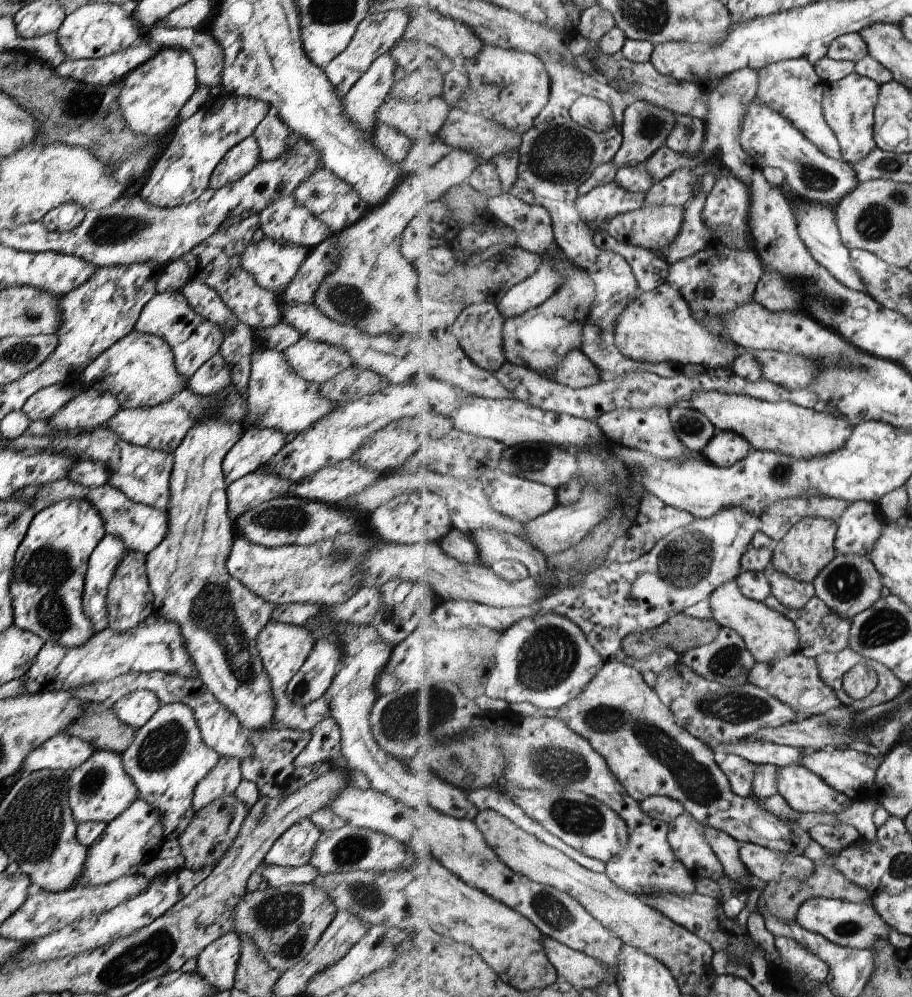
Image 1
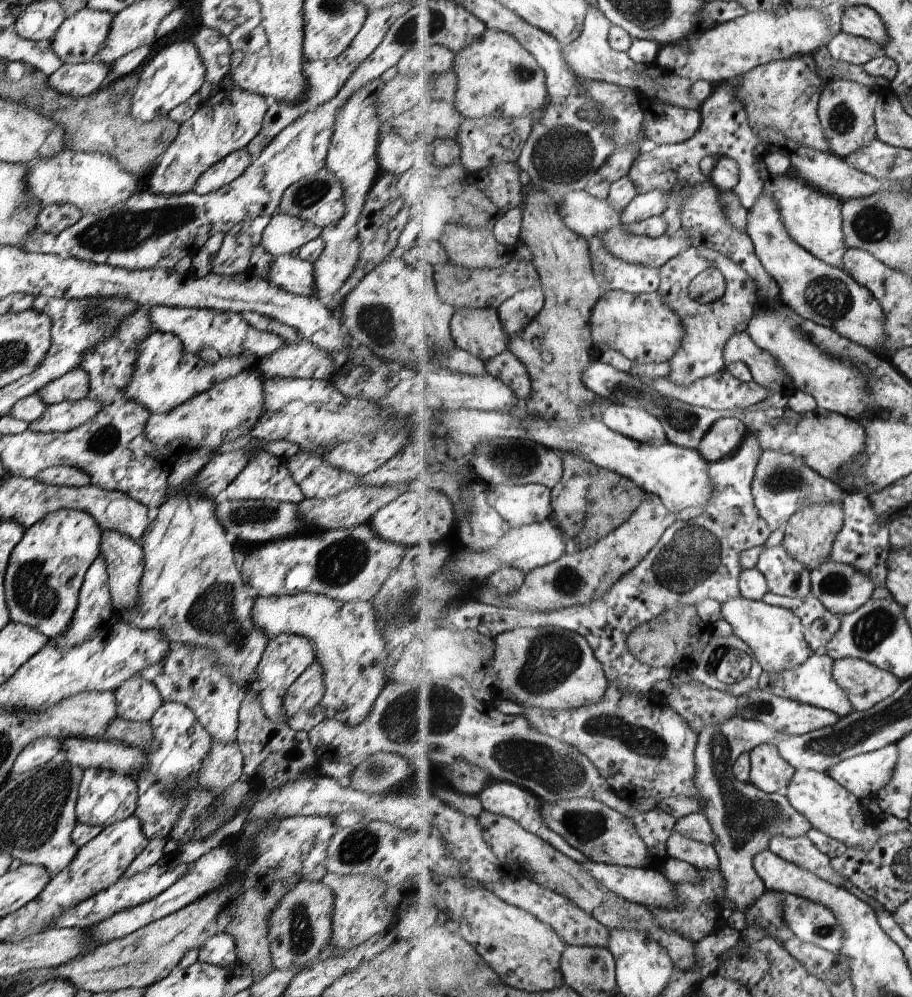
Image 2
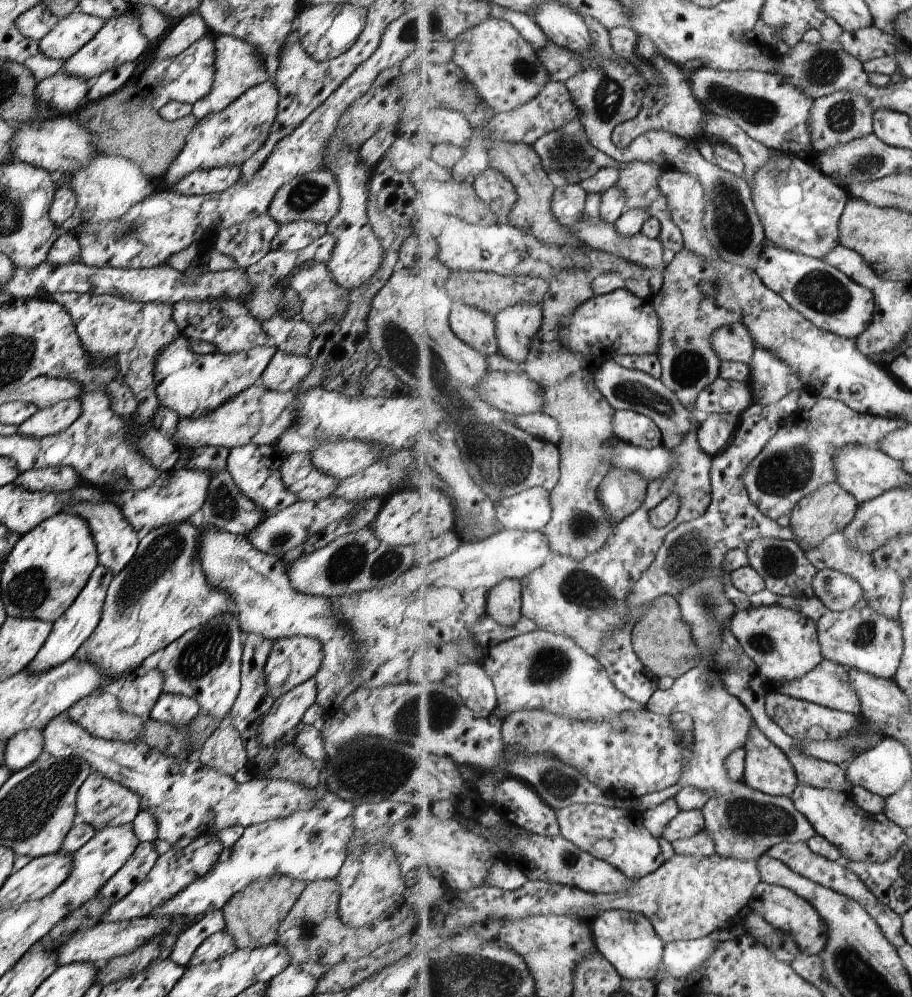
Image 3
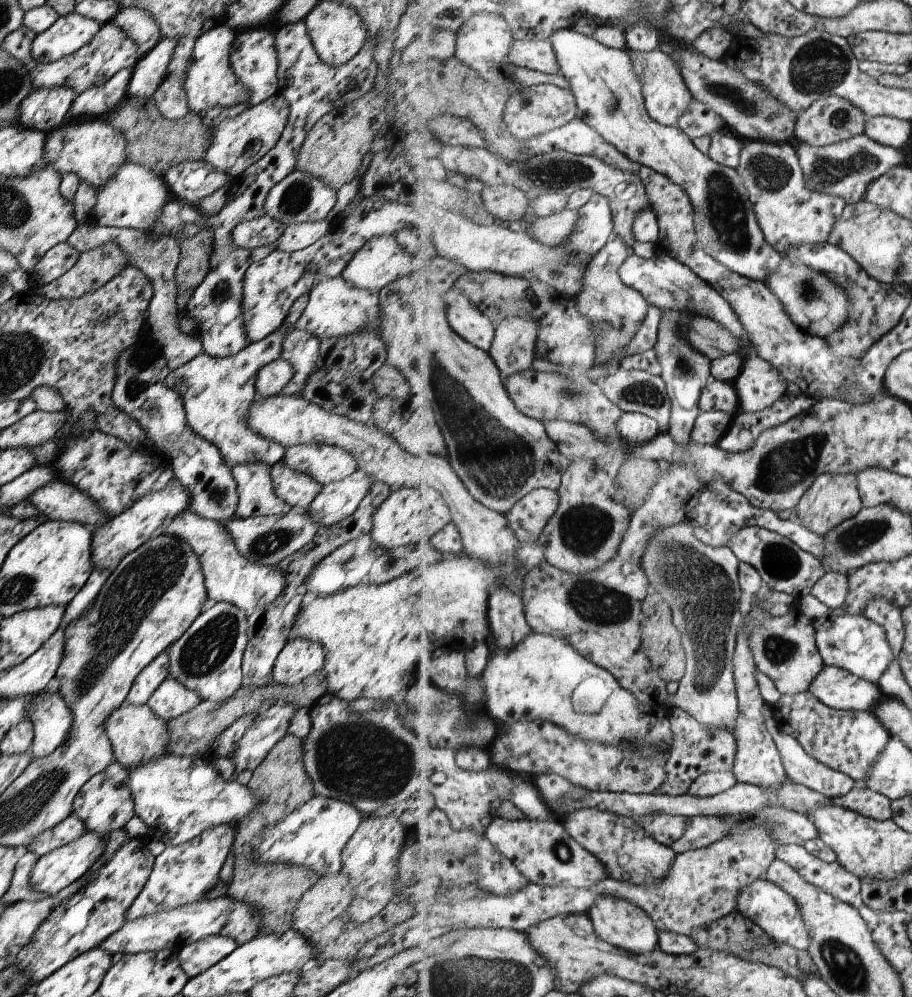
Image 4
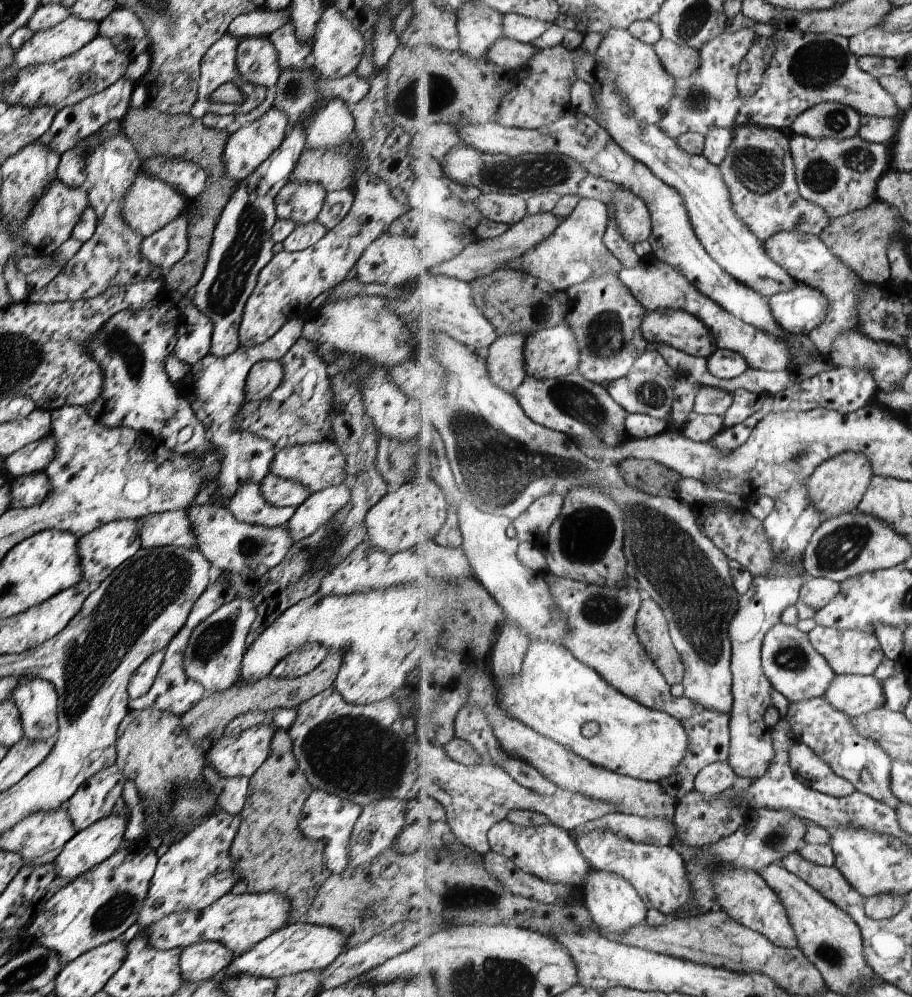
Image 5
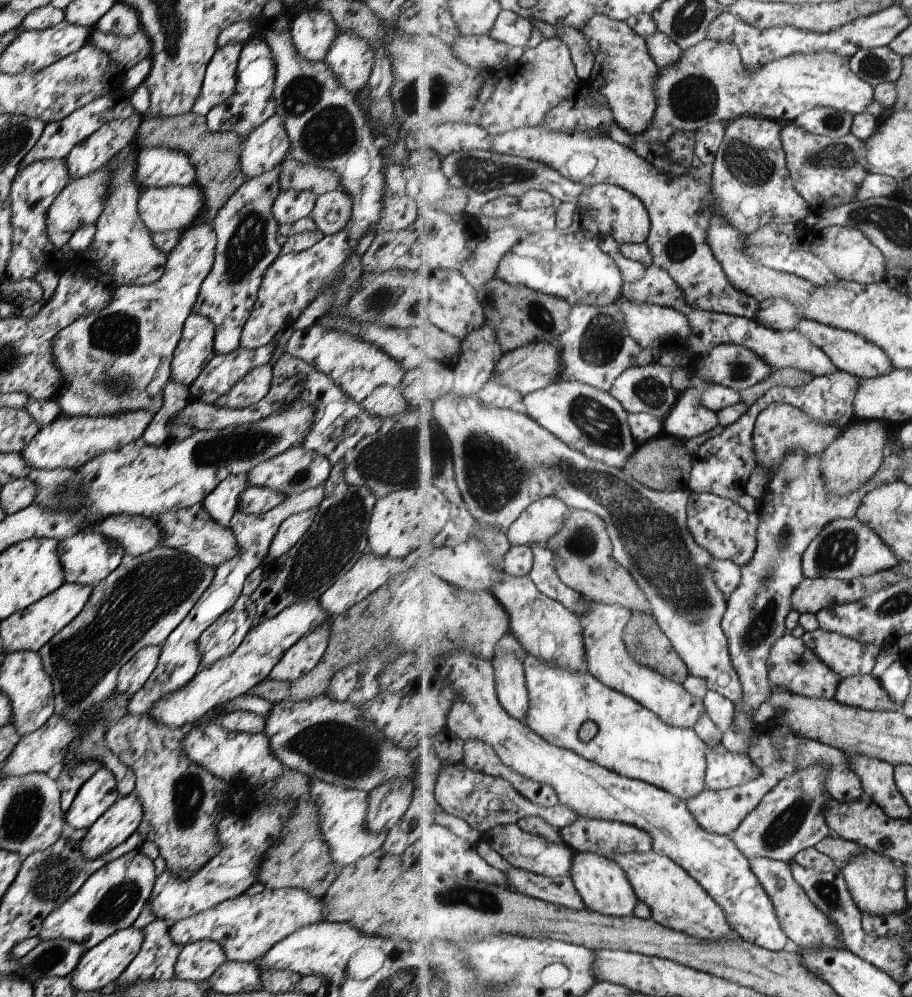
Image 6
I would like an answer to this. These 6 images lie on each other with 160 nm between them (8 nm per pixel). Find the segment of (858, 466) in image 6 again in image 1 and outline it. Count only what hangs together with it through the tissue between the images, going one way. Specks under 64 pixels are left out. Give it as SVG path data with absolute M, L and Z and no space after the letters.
M803 518L795 524L794 529L786 535L774 548L771 568L797 578L803 582L814 584L818 575L838 556L835 542L838 535L838 522L831 518Z

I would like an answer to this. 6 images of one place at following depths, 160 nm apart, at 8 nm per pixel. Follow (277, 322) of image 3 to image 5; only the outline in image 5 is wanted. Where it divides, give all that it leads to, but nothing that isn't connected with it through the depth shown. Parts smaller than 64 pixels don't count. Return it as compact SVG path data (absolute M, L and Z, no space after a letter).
M300 337L278 361L283 368L281 384L259 401L245 401L241 412L237 412L233 428L247 430L259 438L265 438L273 444L275 451L295 444L334 441L329 412L331 412L331 384L328 367L315 354L315 346Z

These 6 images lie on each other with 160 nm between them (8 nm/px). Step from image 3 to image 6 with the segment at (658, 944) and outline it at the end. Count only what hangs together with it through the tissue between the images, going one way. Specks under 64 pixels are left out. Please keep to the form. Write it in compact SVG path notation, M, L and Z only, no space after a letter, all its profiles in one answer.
M576 853L569 875L589 910L614 917L635 915L634 910L640 900L626 870L617 861L599 853Z

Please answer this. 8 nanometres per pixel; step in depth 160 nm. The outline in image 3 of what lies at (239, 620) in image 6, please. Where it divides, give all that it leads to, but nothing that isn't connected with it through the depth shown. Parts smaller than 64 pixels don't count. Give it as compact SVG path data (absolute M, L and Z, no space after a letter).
M231 611L217 614L209 622L187 630L165 649L155 668L159 670L163 683L162 693L192 697L200 713L207 714L223 725L240 690L240 659L243 633L238 620Z

